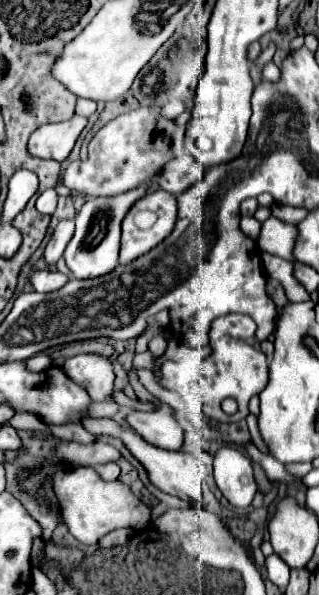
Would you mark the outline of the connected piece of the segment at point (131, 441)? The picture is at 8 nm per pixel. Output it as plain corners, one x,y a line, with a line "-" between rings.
84,418
80,422
90,434
94,436
114,436
118,440
124,442
124,446
130,450
130,454
146,468
148,472
148,478
150,478
150,484
156,486
158,490
166,492
166,494
174,494
182,500
192,500
192,504
196,502
196,496
200,494
200,484
198,482
204,482
206,474
208,474
208,468
202,460
190,456
190,454
182,454
182,452
170,452
170,450
162,450
162,448
156,448
152,444
148,444
144,438
140,438
140,434
132,432
132,428
126,428
126,424
120,424
116,420
108,420
108,418

